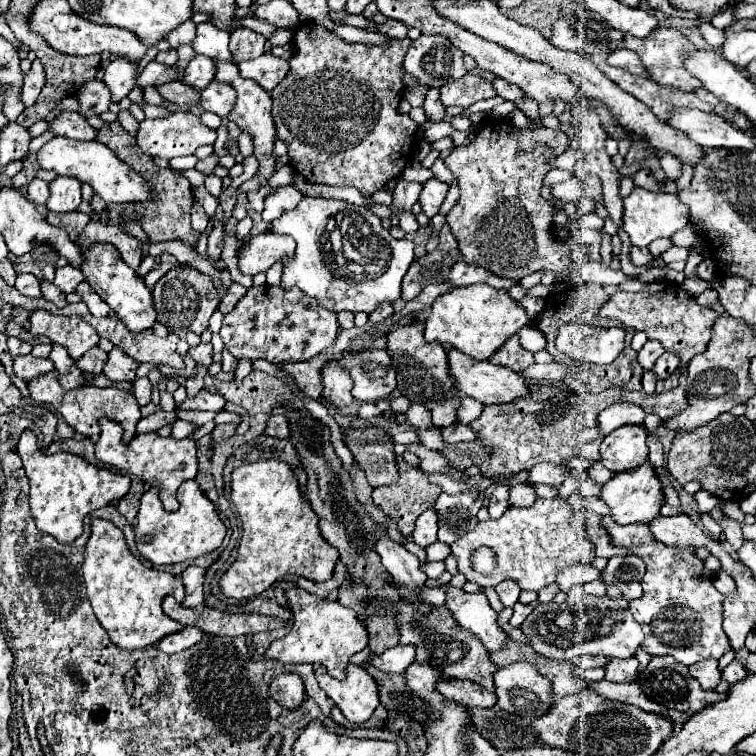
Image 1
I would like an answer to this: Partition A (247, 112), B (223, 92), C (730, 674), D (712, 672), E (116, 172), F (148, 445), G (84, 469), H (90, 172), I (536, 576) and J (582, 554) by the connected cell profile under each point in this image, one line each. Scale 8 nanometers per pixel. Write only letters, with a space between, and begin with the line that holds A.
A
B
C
D
E H
F
G
I J

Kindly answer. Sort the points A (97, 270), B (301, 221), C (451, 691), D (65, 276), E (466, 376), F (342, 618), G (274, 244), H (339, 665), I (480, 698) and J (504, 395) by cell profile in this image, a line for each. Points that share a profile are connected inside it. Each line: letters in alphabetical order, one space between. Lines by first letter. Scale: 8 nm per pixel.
A
B
C I
D
E J
F H
G

